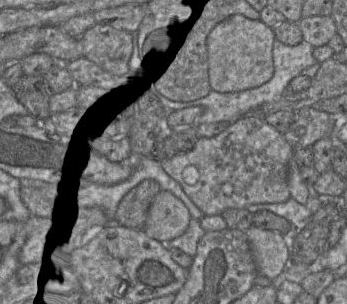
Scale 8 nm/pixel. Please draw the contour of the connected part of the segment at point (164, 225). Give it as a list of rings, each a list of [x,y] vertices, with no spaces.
[[[161,190],[149,207],[143,231],[154,240],[167,243],[185,233],[191,218],[180,199]]]

